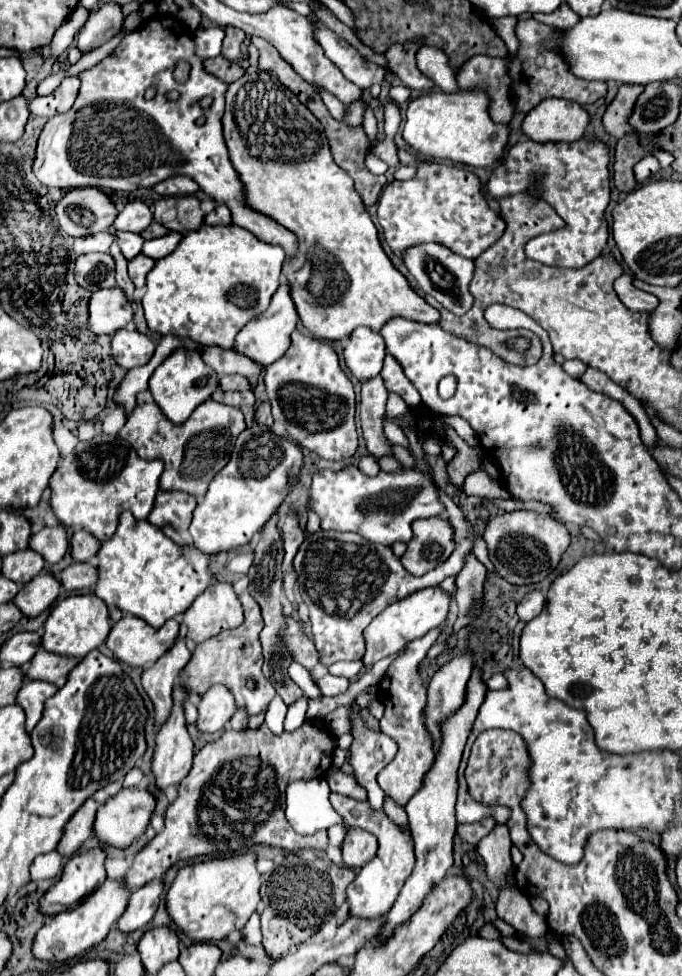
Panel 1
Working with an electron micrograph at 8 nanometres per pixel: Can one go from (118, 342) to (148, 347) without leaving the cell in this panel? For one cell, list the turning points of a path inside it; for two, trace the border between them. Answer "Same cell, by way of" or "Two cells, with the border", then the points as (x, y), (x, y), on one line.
Same cell, by way of (119, 339)

